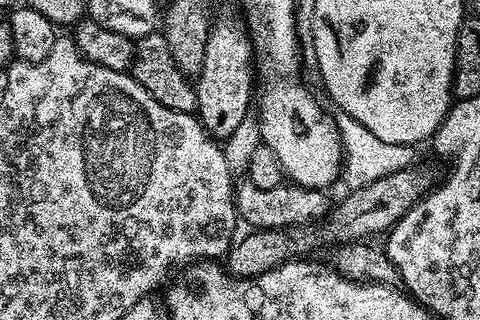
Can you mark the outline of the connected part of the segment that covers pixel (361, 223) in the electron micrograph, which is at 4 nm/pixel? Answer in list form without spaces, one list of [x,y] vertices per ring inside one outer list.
[[[410,163],[406,169],[385,175],[371,183],[346,192],[346,197],[330,210],[320,223],[292,225],[282,229],[249,231],[245,238],[238,240],[227,254],[227,268],[234,277],[258,277],[263,271],[278,269],[284,261],[313,255],[317,244],[322,241],[328,247],[345,245],[348,241],[369,239],[372,233],[392,229],[393,225],[412,207],[420,197],[426,197],[434,188],[433,173],[425,165]]]

